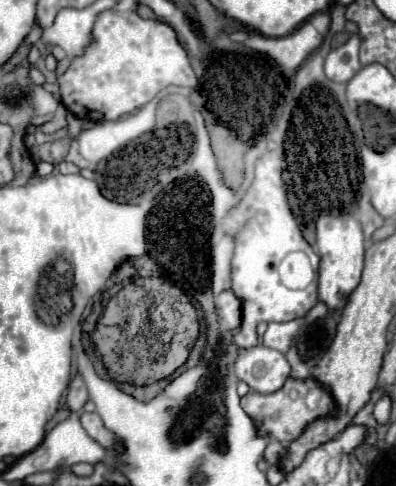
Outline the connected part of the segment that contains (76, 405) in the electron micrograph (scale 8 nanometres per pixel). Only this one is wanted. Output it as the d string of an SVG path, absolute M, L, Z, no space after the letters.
M76 377L72 383L70 383L70 389L68 389L68 397L66 397L66 403L70 407L70 411L82 411L84 403L88 401L88 391L86 391L86 385L80 377Z

